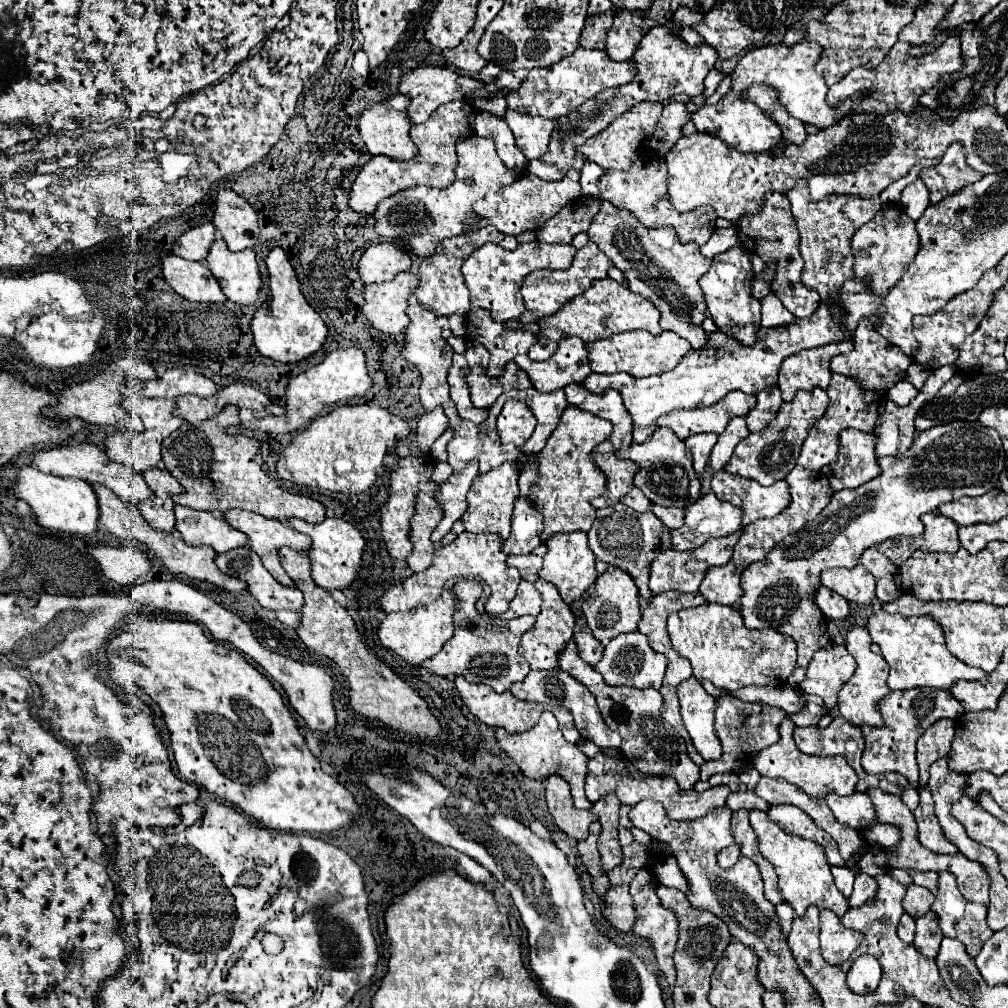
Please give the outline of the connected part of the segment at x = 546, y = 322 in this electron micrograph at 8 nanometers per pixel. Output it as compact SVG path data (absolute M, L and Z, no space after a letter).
M611 278L593 280L591 288L575 296L569 304L565 304L553 316L543 318L539 326L541 326L539 342L529 350L531 360L547 360L547 356L553 356L553 352L557 350L557 344L565 336L579 336L583 342L597 342L613 334L627 332L627 330L649 330L651 334L661 332L659 310L649 300L645 300L641 294L629 292L627 286L621 286L619 282Z

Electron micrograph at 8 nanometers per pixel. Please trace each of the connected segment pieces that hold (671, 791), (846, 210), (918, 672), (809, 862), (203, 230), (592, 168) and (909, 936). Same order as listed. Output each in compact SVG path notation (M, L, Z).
M597 754L595 758L589 760L589 774L585 780L585 794L591 802L597 802L601 796L615 792L621 804L637 804L643 798L645 800L655 800L661 802L667 810L667 816L673 820L695 820L705 816L705 812L713 808L725 806L727 796L731 794L731 788L725 786L713 786L707 792L695 792L695 790L681 790L677 788L677 782L671 780L669 776L645 776L633 764L625 758L609 758L605 754Z
M801 180L797 182L797 188L787 192L787 198L793 208L795 224L801 236L801 256L805 260L805 268L801 274L803 284L809 290L817 290L823 304L829 304L833 320L839 324L841 330L845 330L845 314L841 312L841 304L837 302L837 292L841 292L841 284L845 280L853 278L853 250L851 250L851 238L853 234L869 222L877 210L881 208L881 200L875 198L857 198L857 196L841 196L831 194L819 202L809 200L809 192Z
M885 610L867 618L867 630L873 642L879 644L881 656L887 660L889 672L889 688L891 690L907 690L907 688L941 688L949 690L959 680L981 680L985 672L979 668L969 668L961 664L945 646L945 638L941 626L931 616L905 618L901 614L887 614Z
M751 810L749 812L749 822L751 822L751 826L753 826L753 830L755 830L755 834L761 842L759 844L761 854L775 866L783 900L793 906L797 916L801 916L807 910L807 906L829 908L839 918L849 910L847 898L841 896L839 888L833 884L831 866L827 862L827 856L825 856L825 850L821 848L821 844L785 834L775 822L769 820L767 812L761 812L761 810Z
M209 222L203 226L197 226L183 236L179 236L173 244L173 254L185 258L185 260L197 260L205 262L209 256L209 248L213 244L213 238L217 234L217 228Z
M587 160L585 166L581 168L581 178L579 178L581 192L585 196L599 198L599 180L601 180L601 176L605 176L605 170L601 170L601 166L597 166L591 160Z
M903 914L901 916L901 922L899 922L899 928L897 928L897 934L899 934L899 938L905 944L911 944L913 938L915 938L915 918Z

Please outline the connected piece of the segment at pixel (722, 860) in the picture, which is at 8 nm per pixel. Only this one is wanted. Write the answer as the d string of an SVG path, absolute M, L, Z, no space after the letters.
M731 844L731 846L727 846L725 850L721 850L717 854L717 864L719 864L719 868L729 870L739 860L739 856L741 856L741 846L739 844Z

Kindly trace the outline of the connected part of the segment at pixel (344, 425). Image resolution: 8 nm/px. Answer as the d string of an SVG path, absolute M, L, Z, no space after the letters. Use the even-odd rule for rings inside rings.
M341 406L313 420L309 428L305 428L285 448L277 462L277 474L299 486L361 494L375 484L377 470L383 468L383 458L387 456L389 444L393 444L397 438L407 438L409 432L411 428L405 420L383 410L381 406Z

